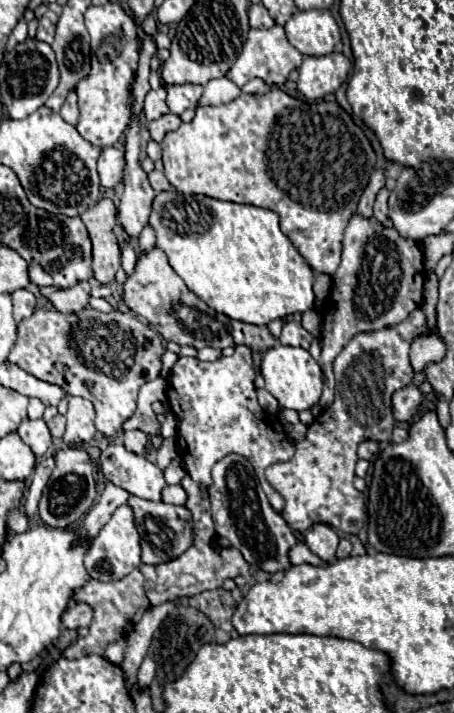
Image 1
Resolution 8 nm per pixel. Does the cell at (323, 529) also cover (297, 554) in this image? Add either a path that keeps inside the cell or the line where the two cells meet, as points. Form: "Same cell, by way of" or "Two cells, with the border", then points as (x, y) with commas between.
Two cells, with the border (301, 539), (303, 543), (314, 554), (317, 554), (322, 560), (326, 560), (326, 562), (329, 563)

